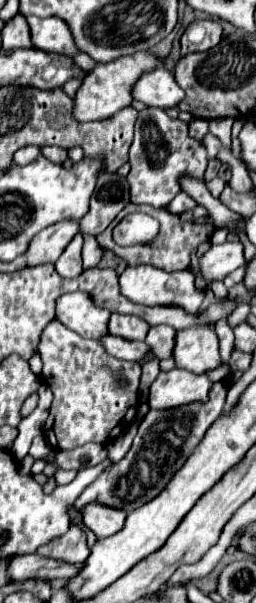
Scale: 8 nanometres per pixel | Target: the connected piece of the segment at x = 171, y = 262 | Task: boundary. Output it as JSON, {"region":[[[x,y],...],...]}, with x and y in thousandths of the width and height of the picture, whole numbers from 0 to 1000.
{"region":[[[496,338],[488,348],[473,348],[449,362],[449,368],[465,368],[480,358],[512,355],[512,352],[559,352],[559,355],[582,355],[598,358],[605,365],[621,365],[621,388],[605,391],[605,398],[574,401],[574,405],[527,405],[527,408],[496,408],[496,411],[465,411],[441,395],[434,395],[434,385],[441,378],[410,378],[402,388],[379,391],[379,401],[418,411],[418,415],[441,415],[457,425],[488,428],[504,434],[504,441],[543,441],[543,438],[582,438],[582,441],[605,441],[605,444],[629,444],[645,451],[684,451],[684,448],[730,448],[738,444],[738,425],[746,425],[746,415],[770,411],[785,401],[809,401],[824,395],[824,385],[832,385],[832,375],[824,371],[754,371],[746,368],[746,358],[738,355],[676,355],[660,352],[652,345],[582,345],[582,342],[535,342],[535,338]]]}

